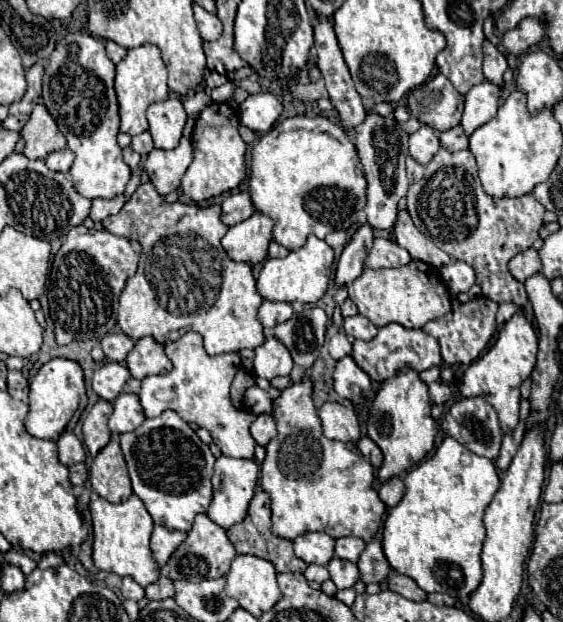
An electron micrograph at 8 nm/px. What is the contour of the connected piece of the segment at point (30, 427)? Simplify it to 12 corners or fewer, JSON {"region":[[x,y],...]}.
{"region":[[49,359],[31,379],[25,429],[57,441],[85,387],[77,361]]}

